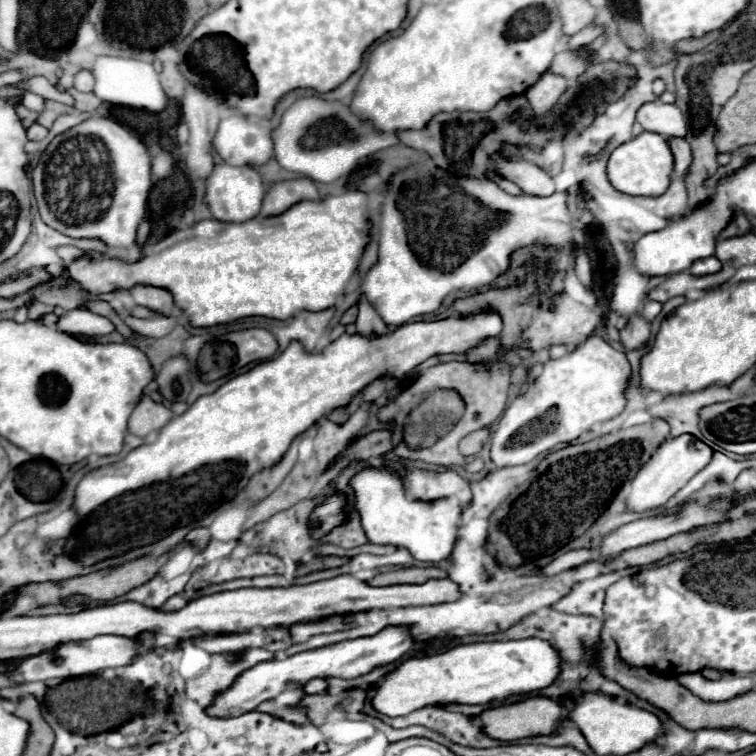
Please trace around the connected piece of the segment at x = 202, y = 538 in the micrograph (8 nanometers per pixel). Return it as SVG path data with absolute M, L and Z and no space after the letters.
M196 527L196 529L192 529L192 531L186 535L186 539L188 539L190 543L194 543L194 545L202 547L202 545L210 539L210 533L208 533L208 529L206 529L206 527Z

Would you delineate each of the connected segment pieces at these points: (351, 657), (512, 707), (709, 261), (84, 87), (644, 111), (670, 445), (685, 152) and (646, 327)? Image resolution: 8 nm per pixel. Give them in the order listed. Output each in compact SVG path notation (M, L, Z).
M386 627L378 635L372 637L360 637L352 641L342 641L330 647L304 651L286 657L284 661L266 661L258 663L244 673L240 673L232 685L220 693L214 695L212 703L206 707L206 713L210 717L238 717L242 713L254 711L262 701L270 701L278 697L282 691L288 689L302 689L302 685L314 677L342 677L342 679L354 679L358 675L364 675L372 671L374 667L394 663L404 653L420 649L420 643L410 637L406 627Z
M526 697L524 701L486 709L478 715L478 719L482 723L482 731L488 737L498 739L498 741L514 741L514 739L524 739L532 735L552 733L560 721L560 711L562 711L562 705L554 699L548 701L548 697Z
M712 255L706 259L698 259L692 263L692 267L688 269L692 275L708 275L708 273L716 273L722 269L722 263Z
M82 69L82 71L78 71L78 75L76 75L76 81L74 81L74 87L78 89L78 91L92 91L94 89L94 75L90 75L90 71L86 71L86 69Z
M648 101L644 103L638 113L636 121L652 133L668 137L684 137L686 135L686 121L684 115L676 105L668 105L662 101Z
M680 435L678 439L664 441L658 451L652 455L650 463L646 463L640 473L634 477L630 493L626 495L626 505L632 511L648 511L662 507L678 489L682 489L702 467L708 465L714 451L712 447L706 447L700 439L694 435Z
M668 139L670 151L674 155L674 171L678 177L684 177L690 161L692 161L692 153L690 153L690 145L684 139Z
M634 315L628 319L626 327L620 331L620 339L624 347L636 349L642 347L650 337L650 323L642 315Z

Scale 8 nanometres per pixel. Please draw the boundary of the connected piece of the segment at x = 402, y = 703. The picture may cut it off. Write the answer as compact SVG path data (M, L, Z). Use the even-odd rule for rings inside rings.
M542 639L518 641L478 641L450 647L442 653L410 657L402 661L386 679L374 683L370 705L376 713L398 717L428 705L448 703L490 703L502 701L512 693L532 693L554 683L560 655Z

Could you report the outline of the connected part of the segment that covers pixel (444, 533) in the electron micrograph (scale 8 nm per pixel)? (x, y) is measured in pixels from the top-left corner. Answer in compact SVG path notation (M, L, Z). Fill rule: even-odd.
M364 467L354 477L350 477L348 485L354 493L352 507L360 515L360 525L370 543L406 547L412 551L414 559L428 563L438 563L450 555L458 537L458 503L452 503L450 499L434 499L434 503L410 499L404 489L402 473L390 473L378 467Z

